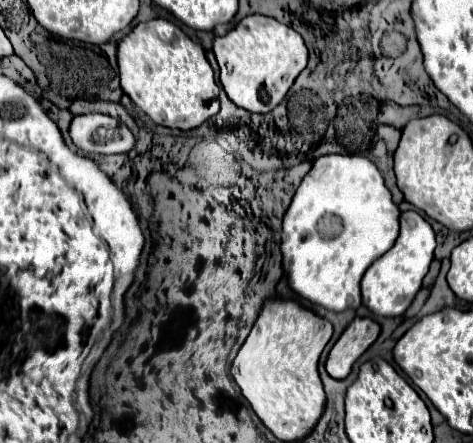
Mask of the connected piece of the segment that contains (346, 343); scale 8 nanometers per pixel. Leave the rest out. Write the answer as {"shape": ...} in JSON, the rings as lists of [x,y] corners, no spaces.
{"shape":[[[356,317],[334,343],[328,355],[326,361],[328,375],[334,379],[346,379],[352,371],[352,365],[378,339],[378,335],[380,325],[376,321],[372,321],[370,317]]]}

